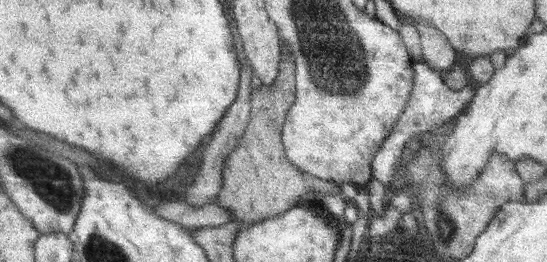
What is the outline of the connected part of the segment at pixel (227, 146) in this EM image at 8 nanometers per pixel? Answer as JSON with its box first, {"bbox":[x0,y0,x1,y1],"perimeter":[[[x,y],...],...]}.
{"bbox":[185,61,254,205],"perimeter":[[[246,61],[241,66],[241,78],[239,78],[239,88],[237,88],[237,99],[235,103],[227,110],[226,116],[217,125],[217,129],[211,138],[208,139],[207,148],[203,148],[203,151],[199,155],[202,159],[199,164],[199,170],[193,184],[187,187],[185,192],[185,201],[191,203],[191,205],[203,205],[205,203],[216,202],[218,200],[219,193],[223,189],[224,177],[223,168],[224,163],[227,161],[227,155],[232,153],[239,140],[243,137],[250,124],[252,114],[252,98],[253,88],[251,88],[251,76],[254,74],[252,65]]]}

